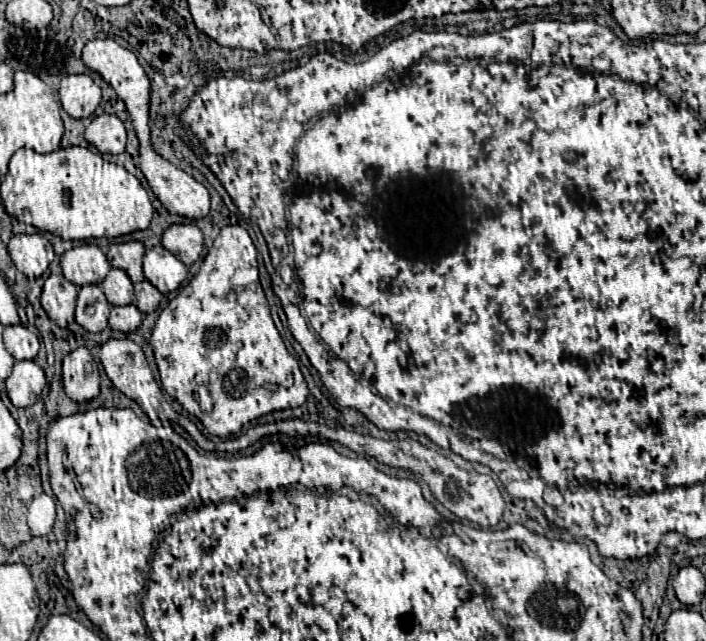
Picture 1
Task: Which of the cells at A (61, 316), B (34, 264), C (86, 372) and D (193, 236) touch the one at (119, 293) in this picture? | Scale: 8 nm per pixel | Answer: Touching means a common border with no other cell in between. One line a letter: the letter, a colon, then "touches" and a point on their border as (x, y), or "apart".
A: apart
B: apart
C: apart
D: apart

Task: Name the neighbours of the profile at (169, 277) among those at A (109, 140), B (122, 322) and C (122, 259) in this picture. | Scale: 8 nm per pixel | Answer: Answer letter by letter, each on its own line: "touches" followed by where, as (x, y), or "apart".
A: apart
B: apart
C: touches (142, 264)

